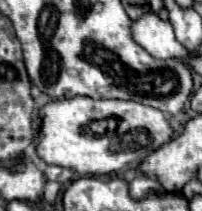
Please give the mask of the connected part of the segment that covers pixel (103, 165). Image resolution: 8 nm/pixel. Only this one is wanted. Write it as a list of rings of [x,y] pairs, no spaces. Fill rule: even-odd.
[[[72,97],[50,101],[40,109],[42,133],[36,153],[48,165],[68,167],[80,175],[106,175],[124,165],[146,157],[172,139],[172,125],[166,115],[154,107],[120,101],[120,99],[90,99]],[[100,127],[106,127],[104,131]]]

